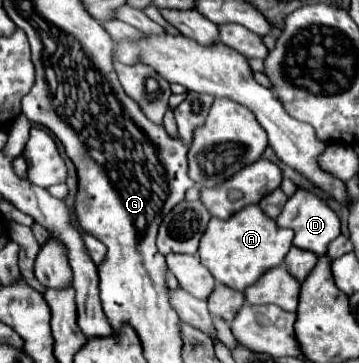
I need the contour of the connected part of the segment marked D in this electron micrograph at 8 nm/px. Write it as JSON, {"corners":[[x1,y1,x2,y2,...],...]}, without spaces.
{"corners":[[297,189,297,193,293,197,289,197,289,201,285,203,283,211,279,213,279,217,275,221,279,227,287,227,287,229,295,231,295,239,293,239,295,247,313,251,319,257,323,257,327,253,329,243,341,233,339,217,335,215,335,211,325,201,321,201,315,193,309,193,305,189]]}

